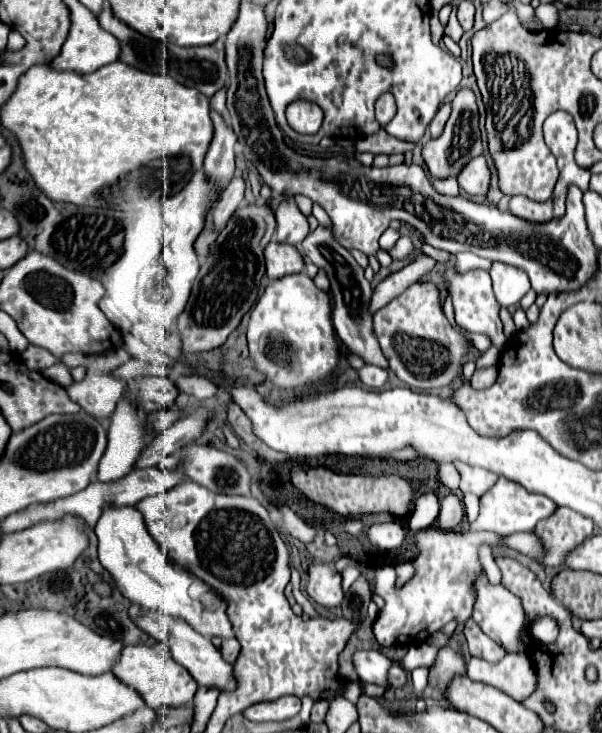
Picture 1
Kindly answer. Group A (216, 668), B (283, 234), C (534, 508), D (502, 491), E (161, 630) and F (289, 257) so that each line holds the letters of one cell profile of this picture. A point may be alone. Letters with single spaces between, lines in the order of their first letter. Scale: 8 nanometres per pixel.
A E
B
C D
F

